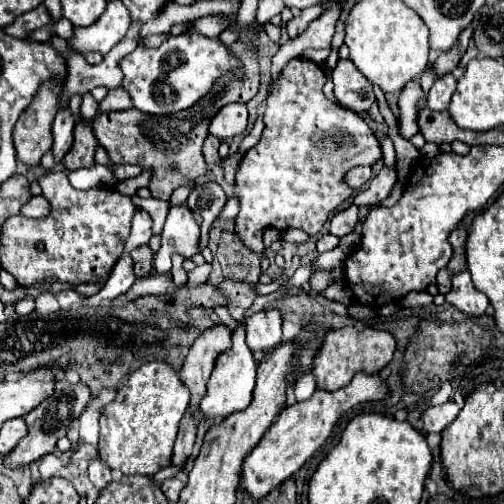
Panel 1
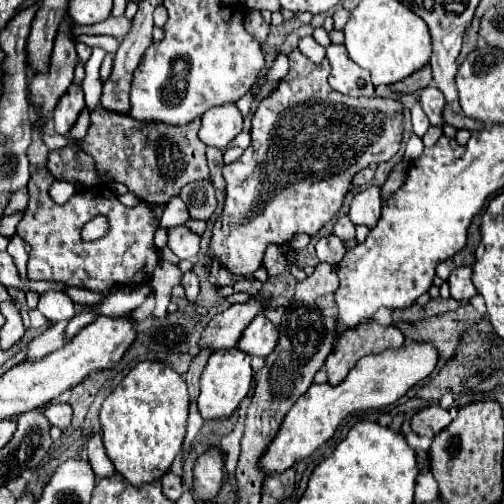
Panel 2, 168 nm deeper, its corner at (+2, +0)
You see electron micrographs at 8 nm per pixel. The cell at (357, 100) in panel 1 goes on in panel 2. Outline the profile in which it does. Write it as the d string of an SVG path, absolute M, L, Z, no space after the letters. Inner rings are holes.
M331 43L325 51L333 67L329 75L329 85L335 91L351 97L373 97L373 83L369 71L361 69L355 61L351 61L345 45Z

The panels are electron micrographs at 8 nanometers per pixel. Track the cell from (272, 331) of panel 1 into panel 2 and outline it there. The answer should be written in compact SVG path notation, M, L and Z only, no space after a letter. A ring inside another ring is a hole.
M261 313L257 315L243 331L237 349L241 349L247 355L267 357L277 345L277 329L275 325Z

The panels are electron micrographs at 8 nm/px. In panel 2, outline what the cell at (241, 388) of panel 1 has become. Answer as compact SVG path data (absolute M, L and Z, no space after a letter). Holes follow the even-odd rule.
M237 347L233 349L219 349L211 353L203 373L201 373L201 395L197 399L199 413L203 419L223 419L231 417L231 413L239 407L245 395L251 389L253 371L251 371L251 357L241 353Z

